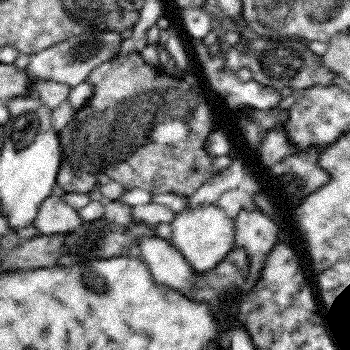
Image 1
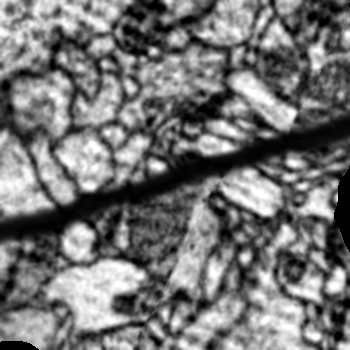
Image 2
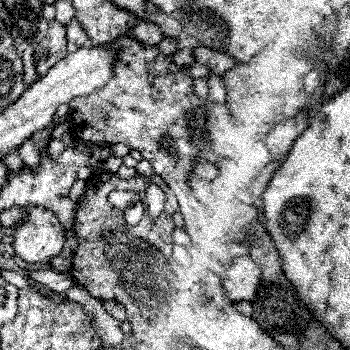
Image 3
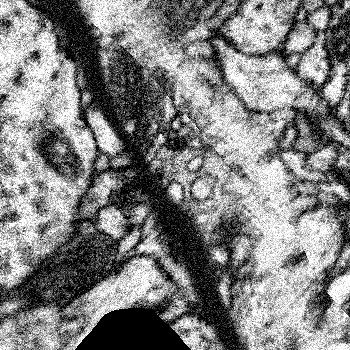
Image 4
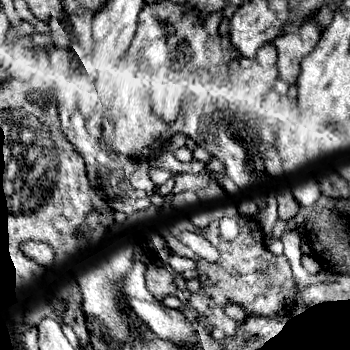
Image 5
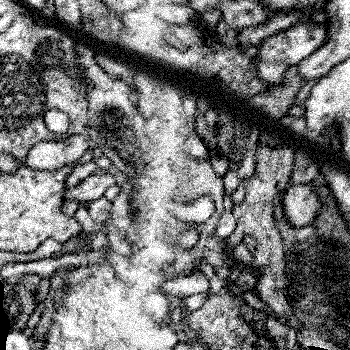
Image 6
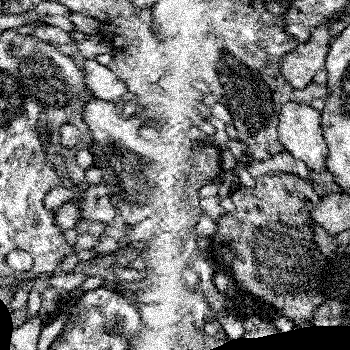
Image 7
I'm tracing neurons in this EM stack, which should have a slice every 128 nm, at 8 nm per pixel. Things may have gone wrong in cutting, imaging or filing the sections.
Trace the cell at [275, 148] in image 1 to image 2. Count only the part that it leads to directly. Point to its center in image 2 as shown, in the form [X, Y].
[172, 40]

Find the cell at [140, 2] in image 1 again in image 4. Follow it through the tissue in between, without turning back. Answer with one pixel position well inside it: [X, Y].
[321, 310]

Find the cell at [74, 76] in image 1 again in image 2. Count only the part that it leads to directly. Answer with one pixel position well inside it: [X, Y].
[191, 346]

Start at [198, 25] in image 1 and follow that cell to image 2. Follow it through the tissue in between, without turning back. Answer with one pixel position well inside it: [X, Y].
[208, 145]

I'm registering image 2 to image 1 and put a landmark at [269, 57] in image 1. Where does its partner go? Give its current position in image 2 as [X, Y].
[279, 84]

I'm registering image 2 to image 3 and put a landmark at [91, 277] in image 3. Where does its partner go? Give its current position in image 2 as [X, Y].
[198, 248]

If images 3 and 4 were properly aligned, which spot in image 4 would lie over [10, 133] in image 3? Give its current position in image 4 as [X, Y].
[345, 142]

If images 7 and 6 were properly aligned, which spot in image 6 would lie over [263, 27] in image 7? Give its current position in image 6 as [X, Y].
[245, 74]

